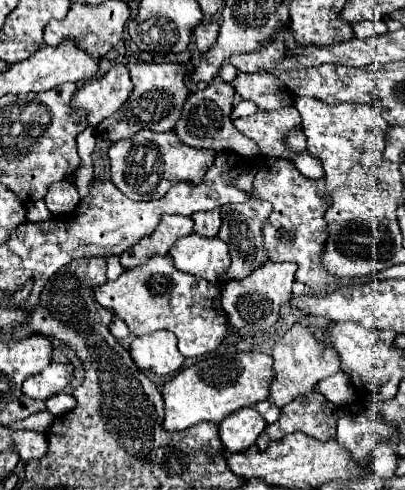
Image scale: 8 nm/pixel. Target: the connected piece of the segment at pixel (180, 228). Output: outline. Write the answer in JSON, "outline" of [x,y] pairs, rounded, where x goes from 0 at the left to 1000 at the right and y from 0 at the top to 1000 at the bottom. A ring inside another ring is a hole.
{"outline":[[[402,439],[393,463],[353,484],[343,496],[333,496],[319,512],[299,520],[299,541],[309,549],[338,545],[363,537],[378,520],[412,520],[427,496],[472,476],[472,443],[447,443],[447,439]]]}

